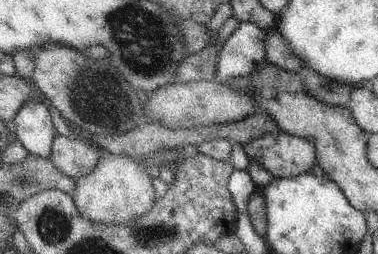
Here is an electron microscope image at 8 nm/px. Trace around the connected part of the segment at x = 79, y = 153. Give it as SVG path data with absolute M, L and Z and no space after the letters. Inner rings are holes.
M57 135L49 160L62 175L79 180L94 171L102 156L101 150L89 140Z

